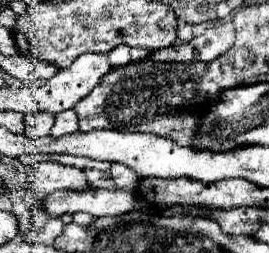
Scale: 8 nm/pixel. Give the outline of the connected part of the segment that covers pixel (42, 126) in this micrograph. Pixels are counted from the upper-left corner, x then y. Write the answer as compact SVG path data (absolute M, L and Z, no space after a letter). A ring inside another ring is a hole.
M33 113L25 115L25 133L29 137L47 137L51 131L55 115L53 113Z

